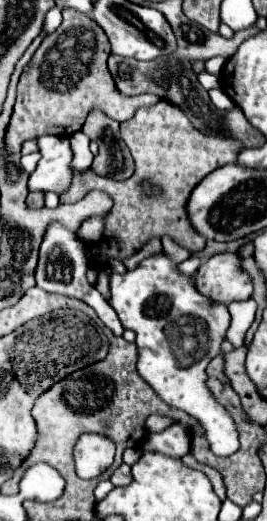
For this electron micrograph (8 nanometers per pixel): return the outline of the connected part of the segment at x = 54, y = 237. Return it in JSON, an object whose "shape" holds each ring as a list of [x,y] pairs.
{"shape":[[[49,228],[45,232],[41,252],[39,252],[39,264],[35,270],[37,286],[43,288],[45,292],[51,292],[51,294],[61,294],[61,296],[85,300],[97,312],[97,316],[103,320],[103,324],[107,328],[111,328],[115,334],[123,334],[123,324],[117,318],[117,312],[109,306],[109,302],[95,288],[89,286],[89,282],[85,278],[87,268],[89,268],[89,262],[85,258],[85,244],[79,240],[77,234],[73,234],[65,228]]]}

